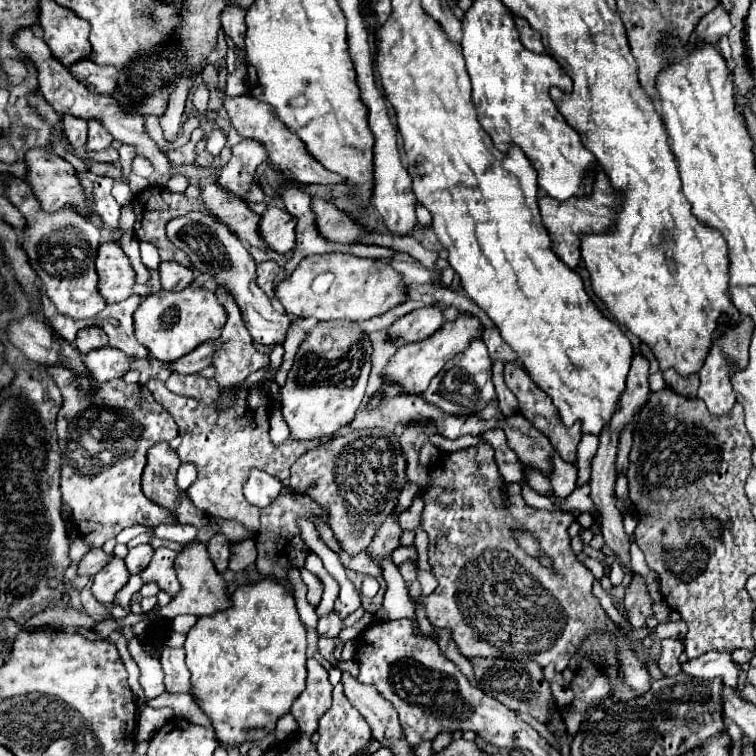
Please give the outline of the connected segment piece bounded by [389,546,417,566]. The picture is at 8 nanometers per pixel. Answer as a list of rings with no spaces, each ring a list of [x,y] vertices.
[[[401,546],[401,548],[393,550],[393,552],[389,554],[389,558],[393,560],[393,564],[399,566],[403,560],[407,560],[407,558],[417,558],[417,556],[415,556],[415,548],[413,548],[413,546],[411,546],[411,548],[403,548],[403,546]]]

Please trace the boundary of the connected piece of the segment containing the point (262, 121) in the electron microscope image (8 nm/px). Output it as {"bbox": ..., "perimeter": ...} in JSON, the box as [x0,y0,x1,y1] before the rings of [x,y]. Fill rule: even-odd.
{"bbox":[225,98,343,184],"perimeter":[[[229,98],[225,100],[227,108],[229,108],[229,118],[231,124],[237,128],[239,136],[245,138],[255,138],[259,142],[265,144],[267,154],[269,154],[269,162],[273,166],[277,166],[285,176],[289,176],[293,182],[299,184],[341,184],[343,178],[339,174],[329,172],[325,166],[321,166],[321,162],[317,162],[305,148],[305,144],[301,142],[301,138],[297,134],[293,134],[275,114],[273,106],[255,100],[255,98]]]}

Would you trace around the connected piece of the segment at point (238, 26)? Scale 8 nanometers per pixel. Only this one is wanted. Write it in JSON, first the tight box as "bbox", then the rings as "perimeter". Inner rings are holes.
{"bbox":[221,6,245,50],"perimeter":[[[231,6],[221,16],[223,32],[233,40],[239,50],[245,50],[245,10],[239,6]]]}

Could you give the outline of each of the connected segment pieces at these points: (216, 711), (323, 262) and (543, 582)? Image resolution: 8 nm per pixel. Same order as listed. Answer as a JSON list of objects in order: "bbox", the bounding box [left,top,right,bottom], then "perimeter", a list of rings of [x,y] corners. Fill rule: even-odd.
[{"bbox":[185,578,305,746],"perimeter":[[[261,578],[251,584],[239,586],[231,596],[231,606],[211,616],[201,616],[189,630],[185,640],[187,668],[191,672],[193,696],[199,698],[201,710],[211,718],[215,734],[225,744],[237,746],[239,742],[259,740],[267,736],[279,716],[287,714],[293,700],[303,692],[305,670],[305,626],[299,620],[295,598],[289,590],[271,578]]]},{"bbox":[275,252,409,322],"perimeter":[[[341,252],[303,258],[299,266],[295,268],[295,272],[277,286],[275,296],[291,316],[297,316],[297,318],[313,316],[317,320],[345,318],[351,322],[363,322],[373,316],[385,314],[391,308],[409,300],[409,294],[403,284],[403,276],[391,264],[387,264],[385,260],[359,258],[359,256],[341,254]],[[323,272],[333,272],[335,280],[325,294],[313,294],[311,282],[317,278],[317,274],[323,274]]]},{"bbox":[419,442,613,672],"perimeter":[[[481,442],[479,446],[475,448],[463,448],[463,450],[457,450],[457,452],[451,452],[449,456],[443,456],[439,458],[433,466],[431,466],[431,472],[429,472],[429,480],[431,480],[431,486],[427,490],[423,490],[423,500],[425,500],[425,510],[423,510],[423,530],[429,534],[429,562],[433,566],[433,576],[437,578],[439,586],[437,590],[431,594],[431,596],[421,596],[419,602],[425,606],[425,612],[427,612],[427,618],[431,620],[431,624],[439,626],[439,628],[449,628],[453,630],[453,640],[455,644],[461,648],[461,652],[467,656],[467,658],[475,658],[475,656],[495,656],[495,658],[509,658],[509,660],[533,660],[537,662],[539,666],[547,666],[547,664],[553,664],[557,672],[563,672],[569,658],[573,656],[573,652],[579,648],[579,642],[593,630],[593,628],[613,628],[613,622],[607,618],[605,610],[601,608],[599,600],[593,596],[591,592],[591,586],[593,586],[593,574],[591,570],[581,564],[577,558],[575,558],[575,552],[571,550],[571,538],[569,538],[569,524],[575,520],[573,514],[563,514],[561,510],[555,510],[555,512],[549,512],[549,510],[535,510],[531,508],[523,496],[521,496],[521,486],[519,484],[505,484],[501,474],[499,474],[499,468],[495,464],[495,458],[493,458],[495,450]],[[503,488],[509,492],[509,498],[503,498]],[[515,532],[525,532],[525,534],[531,534],[539,540],[539,546],[541,550],[545,552],[545,556],[549,558],[551,562],[551,568],[543,566],[539,562],[539,558],[535,556],[529,556],[517,542],[515,538]]]}]

